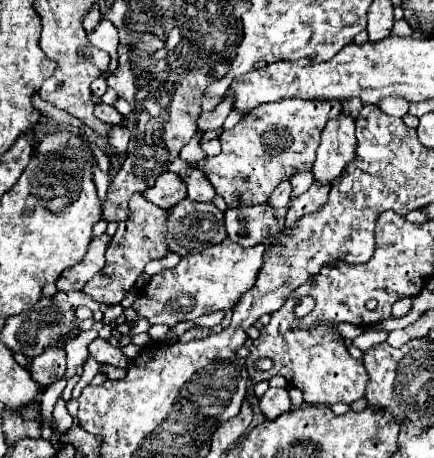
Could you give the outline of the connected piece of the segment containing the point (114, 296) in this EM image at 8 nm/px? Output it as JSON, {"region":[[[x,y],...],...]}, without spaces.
{"region":[[[152,207],[152,213],[130,213],[128,219],[118,223],[118,231],[112,237],[108,249],[106,249],[106,265],[102,271],[98,271],[84,287],[82,291],[90,297],[94,297],[100,303],[116,305],[120,303],[128,291],[134,289],[138,275],[144,271],[144,265],[154,259],[162,259],[168,255],[166,249],[166,213],[160,207]]]}

